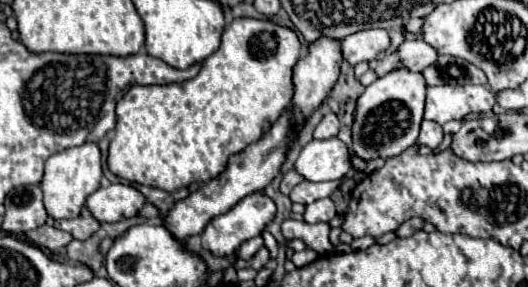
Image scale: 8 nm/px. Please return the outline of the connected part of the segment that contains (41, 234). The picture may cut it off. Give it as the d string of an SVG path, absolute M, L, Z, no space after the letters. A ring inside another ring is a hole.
M41 225L35 231L27 231L25 237L27 237L27 241L35 243L37 247L43 247L43 249L49 249L49 251L59 251L73 239L69 233L59 231L55 227L49 227L49 225Z

